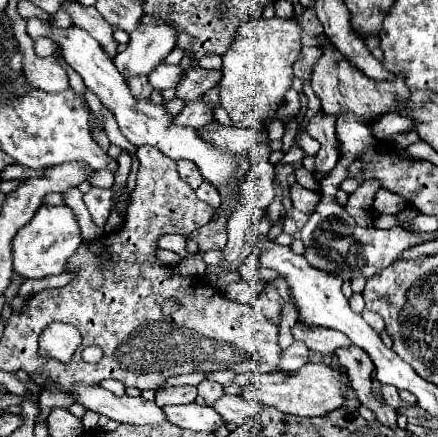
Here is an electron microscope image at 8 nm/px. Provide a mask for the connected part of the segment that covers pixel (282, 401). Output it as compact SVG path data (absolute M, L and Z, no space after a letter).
M304 364L298 372L272 372L254 376L252 382L244 388L244 398L258 400L264 406L272 406L284 414L294 416L324 416L340 406L344 406L348 386L338 380L338 370L326 364Z

